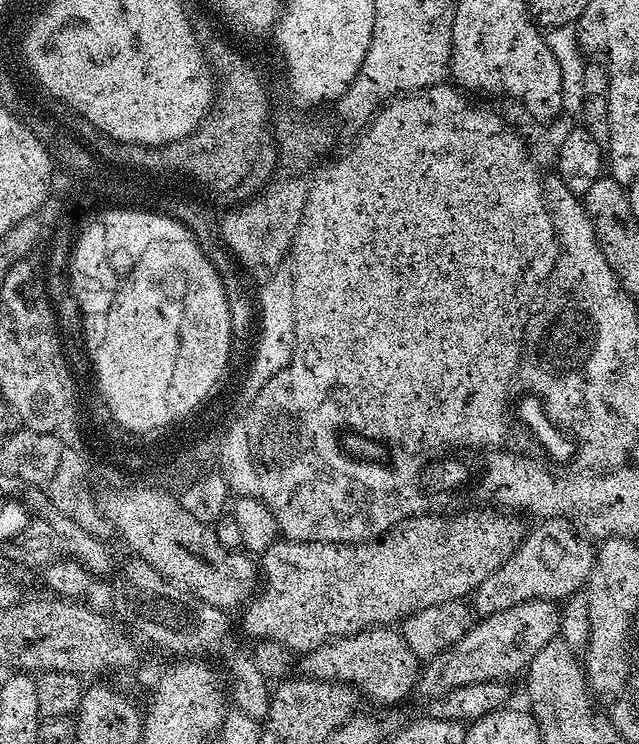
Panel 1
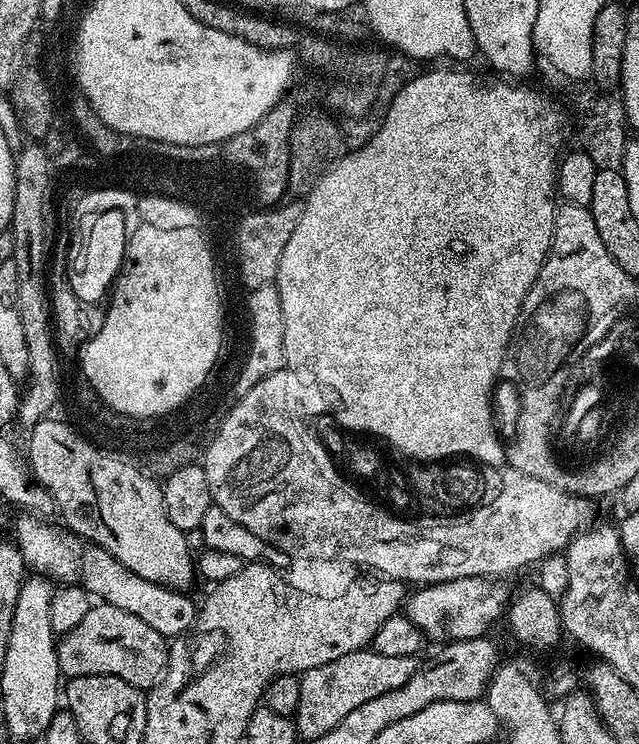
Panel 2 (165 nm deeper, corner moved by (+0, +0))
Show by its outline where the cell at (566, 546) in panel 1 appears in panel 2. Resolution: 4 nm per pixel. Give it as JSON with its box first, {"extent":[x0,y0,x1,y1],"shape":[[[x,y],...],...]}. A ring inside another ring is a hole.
{"extent":[406,576,510,645],"shape":[[[471,576],[470,578],[454,578],[441,584],[426,584],[415,589],[416,592],[407,597],[406,615],[410,623],[414,625],[424,638],[436,640],[437,645],[449,644],[451,640],[469,640],[478,638],[487,633],[487,628],[496,619],[505,615],[510,603],[510,588],[504,585],[505,581],[500,578],[486,576]]]}

